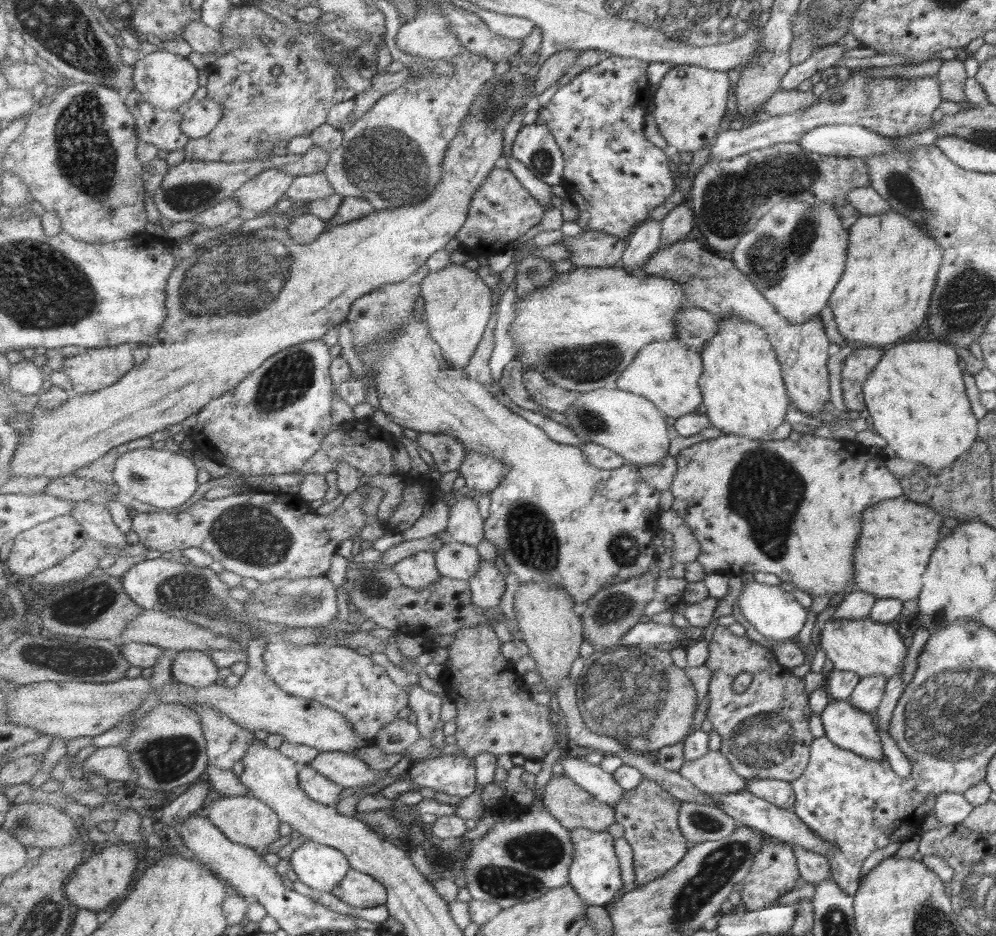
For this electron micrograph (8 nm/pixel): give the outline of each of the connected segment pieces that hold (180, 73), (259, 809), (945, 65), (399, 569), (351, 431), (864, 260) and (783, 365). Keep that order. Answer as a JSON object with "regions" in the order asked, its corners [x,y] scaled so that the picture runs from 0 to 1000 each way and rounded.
{"regions":[[[[164,53],[155,54],[139,61],[135,68],[135,94],[141,97],[148,109],[164,118],[178,118],[182,111],[192,111],[196,98],[200,96],[200,74],[188,61]]],[[[254,850],[222,851],[210,860],[208,874],[221,885],[225,892],[238,902],[246,902],[255,906],[260,912],[268,912],[270,904],[282,895],[283,876],[272,860]]],[[[963,63],[948,64],[939,80],[947,107],[955,107],[959,111],[974,110],[976,115],[979,115],[981,111],[973,109],[966,97],[970,83],[966,65]]],[[[423,589],[403,597],[393,607],[399,611],[407,626],[424,629],[441,620],[444,614],[438,604],[435,589]]],[[[374,449],[350,450],[324,469],[323,478],[308,493],[308,496],[304,497],[300,504],[306,507],[310,505],[325,507],[328,504],[337,504],[338,497],[345,494],[361,502],[362,506],[366,506],[368,511],[377,507],[405,506],[395,494],[393,472],[384,470],[381,466],[385,468],[385,466],[391,466],[391,464]]],[[[897,224],[881,231],[864,230],[850,248],[846,292],[831,318],[831,328],[836,335],[840,355],[848,364],[884,373],[914,362],[929,342],[941,284],[945,282],[945,264],[941,263],[939,255],[929,245],[919,241],[917,236]]],[[[688,255],[673,264],[663,264],[646,283],[647,293],[684,301],[693,326],[720,339],[737,338],[760,347],[768,356],[778,377],[791,426],[797,436],[813,447],[826,438],[826,431],[832,428],[828,388],[832,380],[830,372],[834,368],[830,364],[821,338],[810,341],[806,346],[792,346],[731,275],[710,268],[707,262],[698,256]]]]}

